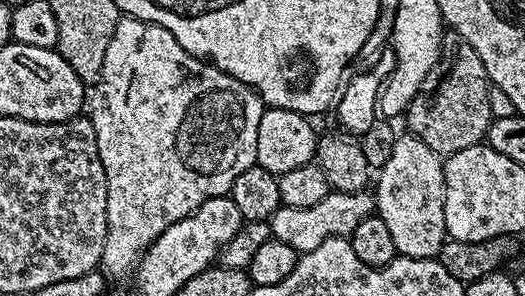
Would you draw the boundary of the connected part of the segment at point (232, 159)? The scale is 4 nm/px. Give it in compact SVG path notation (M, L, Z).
M122 17L115 28L115 36L111 36L111 44L107 44L107 56L103 59L103 68L99 80L91 90L91 117L95 128L95 140L99 144L99 160L103 160L103 172L107 176L107 240L103 248L101 266L110 279L125 278L134 273L141 263L146 248L156 238L163 236L171 224L183 220L193 214L202 204L212 198L224 198L228 195L231 184L235 184L235 176L239 172L247 172L257 161L257 133L263 109L263 99L252 86L243 84L218 66L206 64L202 59L191 56L167 32L167 28L156 26L154 22L144 22L138 18Z

